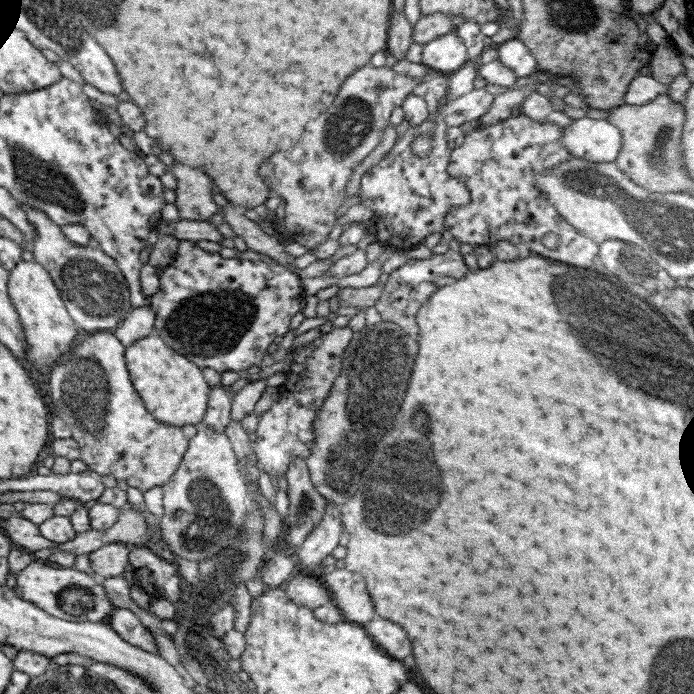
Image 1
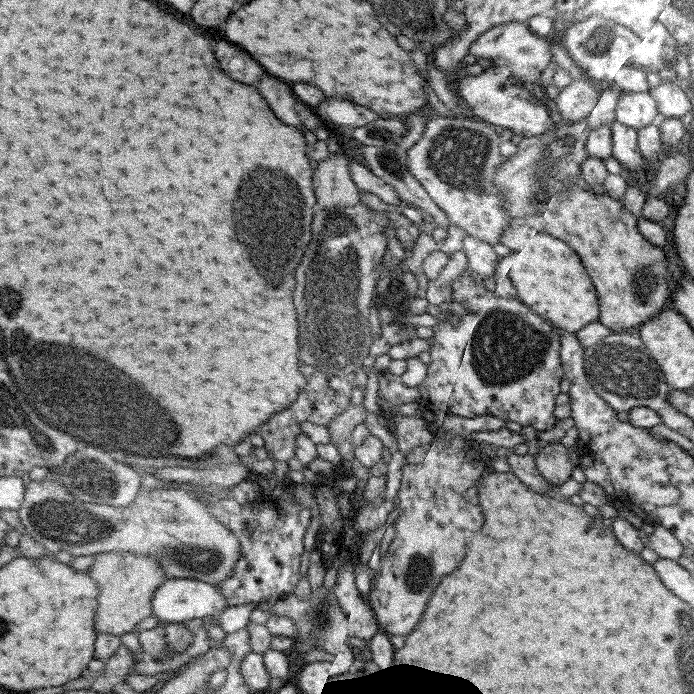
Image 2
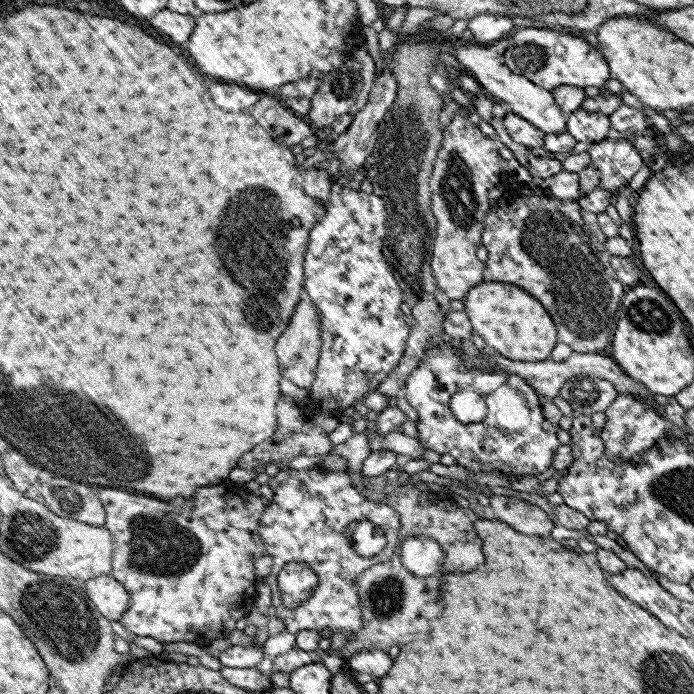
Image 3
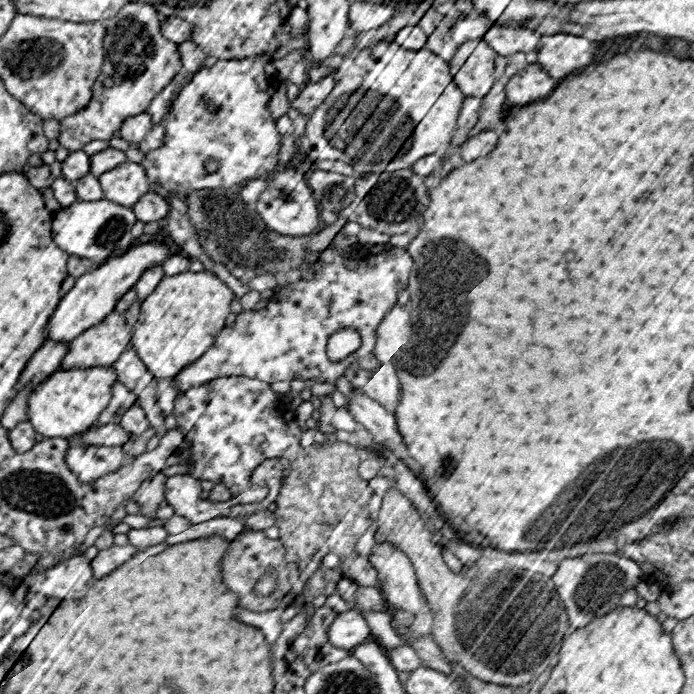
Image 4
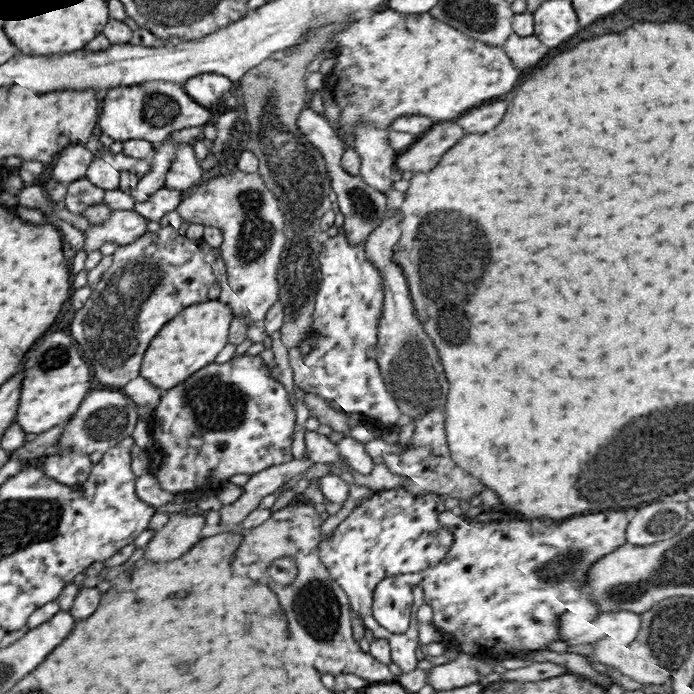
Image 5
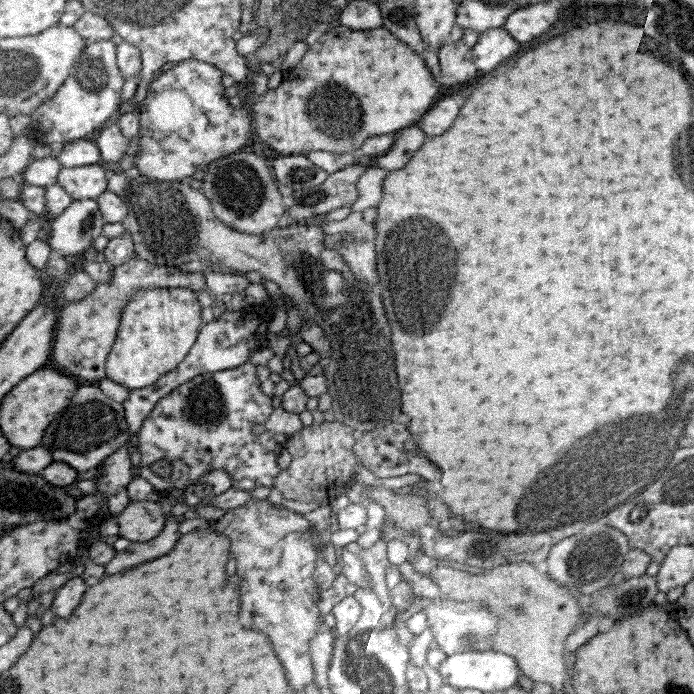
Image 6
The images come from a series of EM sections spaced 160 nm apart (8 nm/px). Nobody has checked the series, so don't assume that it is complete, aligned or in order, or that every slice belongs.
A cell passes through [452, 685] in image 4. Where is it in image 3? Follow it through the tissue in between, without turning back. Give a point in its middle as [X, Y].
[106, 592]

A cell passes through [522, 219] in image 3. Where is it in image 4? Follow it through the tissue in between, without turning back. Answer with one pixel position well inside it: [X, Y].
[102, 346]

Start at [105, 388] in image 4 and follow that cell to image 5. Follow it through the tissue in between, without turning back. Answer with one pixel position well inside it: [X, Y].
[56, 383]

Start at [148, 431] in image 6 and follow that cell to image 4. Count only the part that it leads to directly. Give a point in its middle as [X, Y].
[234, 423]

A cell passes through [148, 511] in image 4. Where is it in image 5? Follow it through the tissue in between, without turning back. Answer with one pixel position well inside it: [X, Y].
[183, 531]

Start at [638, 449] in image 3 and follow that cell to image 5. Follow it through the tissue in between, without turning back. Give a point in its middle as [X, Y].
[71, 469]

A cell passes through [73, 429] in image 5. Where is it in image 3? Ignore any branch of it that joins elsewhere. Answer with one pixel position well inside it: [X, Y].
[588, 397]

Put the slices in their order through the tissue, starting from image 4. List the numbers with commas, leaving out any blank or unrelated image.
4, 6, 2, 1, 5, 3

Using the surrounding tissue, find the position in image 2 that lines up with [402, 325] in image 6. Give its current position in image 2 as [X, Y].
[291, 275]

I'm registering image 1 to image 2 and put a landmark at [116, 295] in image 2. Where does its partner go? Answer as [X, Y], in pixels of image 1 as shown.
[590, 446]

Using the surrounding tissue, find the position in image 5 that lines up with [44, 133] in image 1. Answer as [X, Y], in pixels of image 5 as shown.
[5, 572]

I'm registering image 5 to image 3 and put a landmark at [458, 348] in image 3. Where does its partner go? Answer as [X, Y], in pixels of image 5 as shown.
[237, 371]

